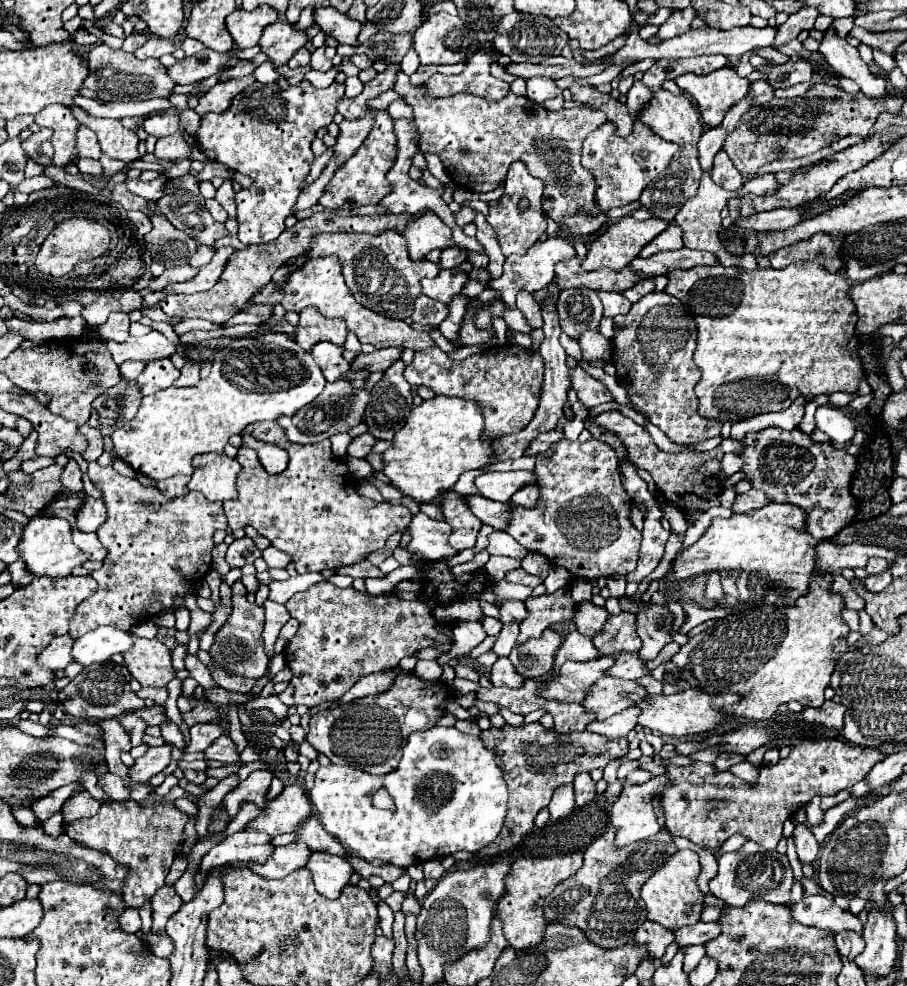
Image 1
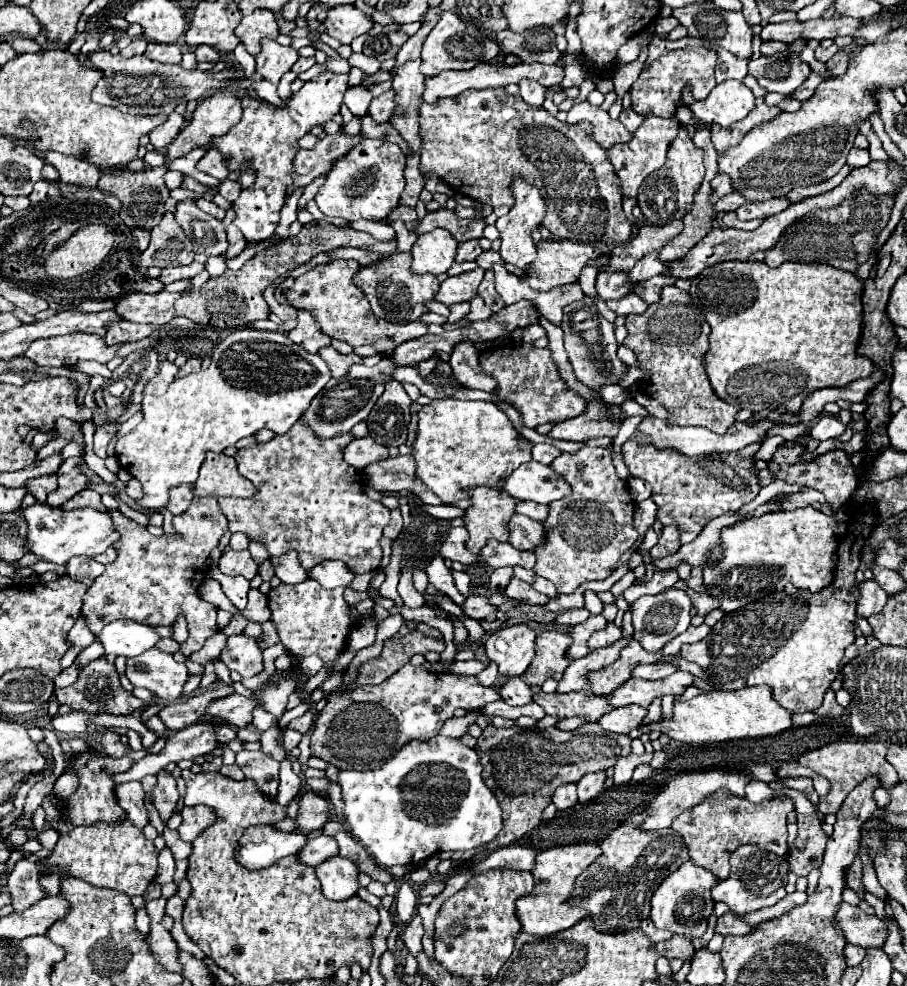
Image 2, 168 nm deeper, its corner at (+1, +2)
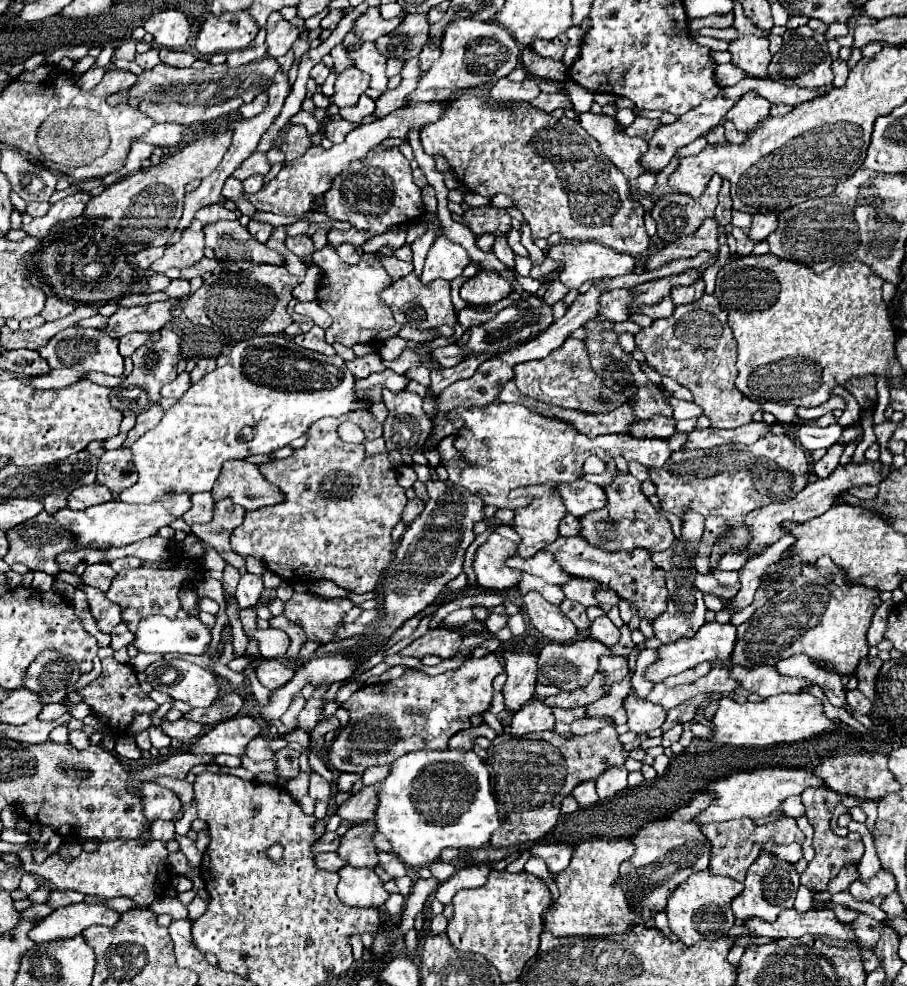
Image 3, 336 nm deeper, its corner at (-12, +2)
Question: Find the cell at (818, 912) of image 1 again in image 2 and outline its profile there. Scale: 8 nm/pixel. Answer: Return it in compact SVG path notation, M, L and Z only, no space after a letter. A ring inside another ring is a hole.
M842 902L834 914L836 926L844 932L850 944L862 948L882 948L888 936L884 922L878 916L868 916L860 906L850 906Z

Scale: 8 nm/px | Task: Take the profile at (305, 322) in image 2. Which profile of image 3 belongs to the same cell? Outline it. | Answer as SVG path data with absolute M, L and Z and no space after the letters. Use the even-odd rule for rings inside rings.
M313 326L307 334L299 334L293 338L293 342L301 348L307 348L307 350L315 350L315 352L321 352L321 354L327 354L327 356L333 356L335 350L333 346L329 346L325 342L325 330L319 328L319 326Z

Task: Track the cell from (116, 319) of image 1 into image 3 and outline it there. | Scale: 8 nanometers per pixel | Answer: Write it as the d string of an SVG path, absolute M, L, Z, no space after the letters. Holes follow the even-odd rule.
M131 332L131 334L125 334L119 338L119 352L123 358L131 356L141 344L145 344L149 338L155 338L155 334L141 334L141 332Z

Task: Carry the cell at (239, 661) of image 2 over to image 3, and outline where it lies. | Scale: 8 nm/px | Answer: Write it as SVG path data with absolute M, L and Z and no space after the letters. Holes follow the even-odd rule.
M263 660L255 672L257 672L257 680L269 690L277 690L285 686L295 674L293 668L281 664L279 660Z

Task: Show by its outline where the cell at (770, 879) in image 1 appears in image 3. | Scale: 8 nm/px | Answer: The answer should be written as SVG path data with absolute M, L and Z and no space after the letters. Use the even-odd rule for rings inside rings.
M761 852L759 858L747 870L745 890L731 904L733 914L741 920L761 918L765 922L775 922L779 918L781 910L793 908L797 888L799 888L799 874L795 872L793 864L779 860L775 856L767 856L767 852Z

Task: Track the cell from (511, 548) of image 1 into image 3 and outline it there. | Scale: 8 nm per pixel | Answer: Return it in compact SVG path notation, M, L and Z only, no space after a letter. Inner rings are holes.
M541 552L539 556L533 556L533 558L515 556L513 560L507 560L507 566L527 572L527 574L533 574L533 576L539 576L551 584L557 584L557 586L563 586L573 578L557 564L557 560L551 552Z

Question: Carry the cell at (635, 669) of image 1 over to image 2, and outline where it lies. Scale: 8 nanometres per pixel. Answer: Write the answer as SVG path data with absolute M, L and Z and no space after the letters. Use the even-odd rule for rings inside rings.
M654 662L654 664L638 664L632 670L632 676L636 678L646 678L646 680L658 680L658 678L666 678L672 672L676 672L678 668L668 664L668 662Z

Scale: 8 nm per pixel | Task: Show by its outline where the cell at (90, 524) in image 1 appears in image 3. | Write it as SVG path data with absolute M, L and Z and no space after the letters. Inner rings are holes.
M89 484L89 486L81 486L75 492L71 492L67 500L69 500L71 510L85 510L95 504L105 504L111 498L113 494L103 484Z

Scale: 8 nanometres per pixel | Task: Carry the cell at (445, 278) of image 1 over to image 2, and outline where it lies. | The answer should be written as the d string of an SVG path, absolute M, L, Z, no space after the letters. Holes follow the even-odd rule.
M474 268L470 272L462 272L458 276L450 276L440 284L440 290L436 292L434 300L452 306L456 302L466 302L478 292L478 284L482 282L484 270Z

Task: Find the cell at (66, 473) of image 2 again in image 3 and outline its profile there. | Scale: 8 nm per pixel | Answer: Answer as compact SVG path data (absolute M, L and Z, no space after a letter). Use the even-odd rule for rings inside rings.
M129 448L107 450L99 460L97 482L105 484L113 496L119 496L121 490L137 484L137 472L133 466L131 450Z

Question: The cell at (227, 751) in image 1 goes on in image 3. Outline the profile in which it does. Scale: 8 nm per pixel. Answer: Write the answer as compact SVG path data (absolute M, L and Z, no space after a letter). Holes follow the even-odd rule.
M283 748L277 752L277 774L287 776L289 780L295 778L299 774L299 756L301 752L291 750L291 748Z

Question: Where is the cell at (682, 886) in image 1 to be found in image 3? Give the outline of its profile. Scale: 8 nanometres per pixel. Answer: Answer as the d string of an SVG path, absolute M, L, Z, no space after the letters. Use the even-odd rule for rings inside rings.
M709 870L695 872L683 884L679 884L679 888L675 888L675 892L667 900L667 916L671 930L687 946L697 944L699 940L717 940L721 936L727 936L731 926L735 924L731 902L741 890L743 884L727 876L715 876Z

